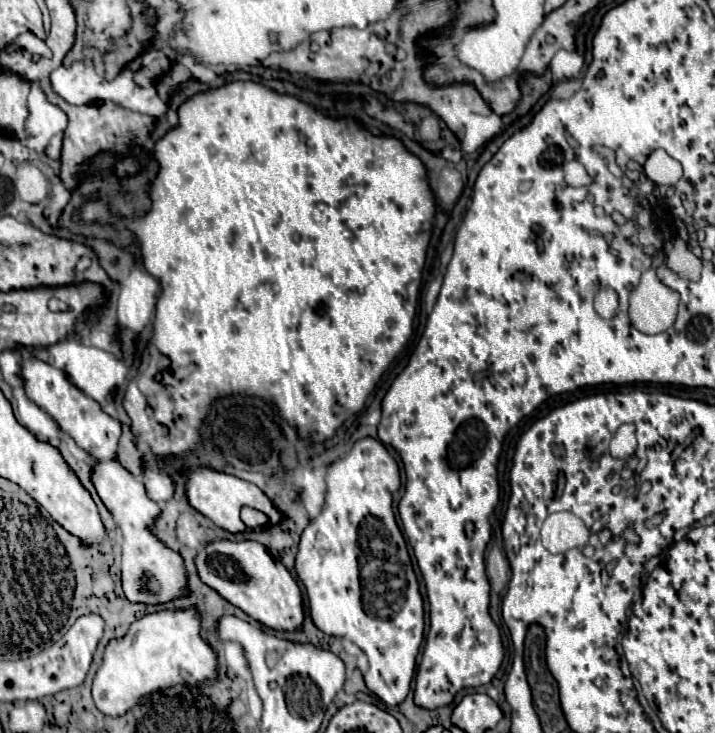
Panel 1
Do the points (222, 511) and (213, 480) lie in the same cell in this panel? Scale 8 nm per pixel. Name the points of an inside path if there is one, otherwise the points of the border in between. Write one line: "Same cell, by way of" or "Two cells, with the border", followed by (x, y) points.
Same cell, by way of (222, 494)

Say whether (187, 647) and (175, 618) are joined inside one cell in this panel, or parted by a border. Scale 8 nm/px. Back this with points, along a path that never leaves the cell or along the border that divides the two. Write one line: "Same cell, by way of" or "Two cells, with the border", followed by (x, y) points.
Same cell, by way of (185, 631)

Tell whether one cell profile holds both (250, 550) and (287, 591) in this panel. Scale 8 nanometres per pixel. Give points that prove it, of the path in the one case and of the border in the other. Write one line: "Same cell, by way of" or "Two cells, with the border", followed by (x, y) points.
Same cell, by way of (287, 590)

